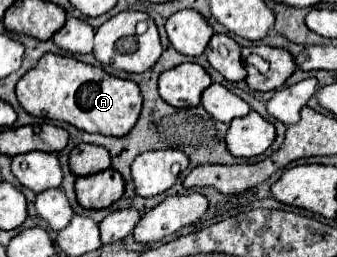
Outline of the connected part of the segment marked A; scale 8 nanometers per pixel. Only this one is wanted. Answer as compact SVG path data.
M45 53L39 63L17 81L17 99L23 109L35 117L65 121L81 131L113 137L123 137L133 129L143 105L135 81L113 77L101 67L57 53Z

